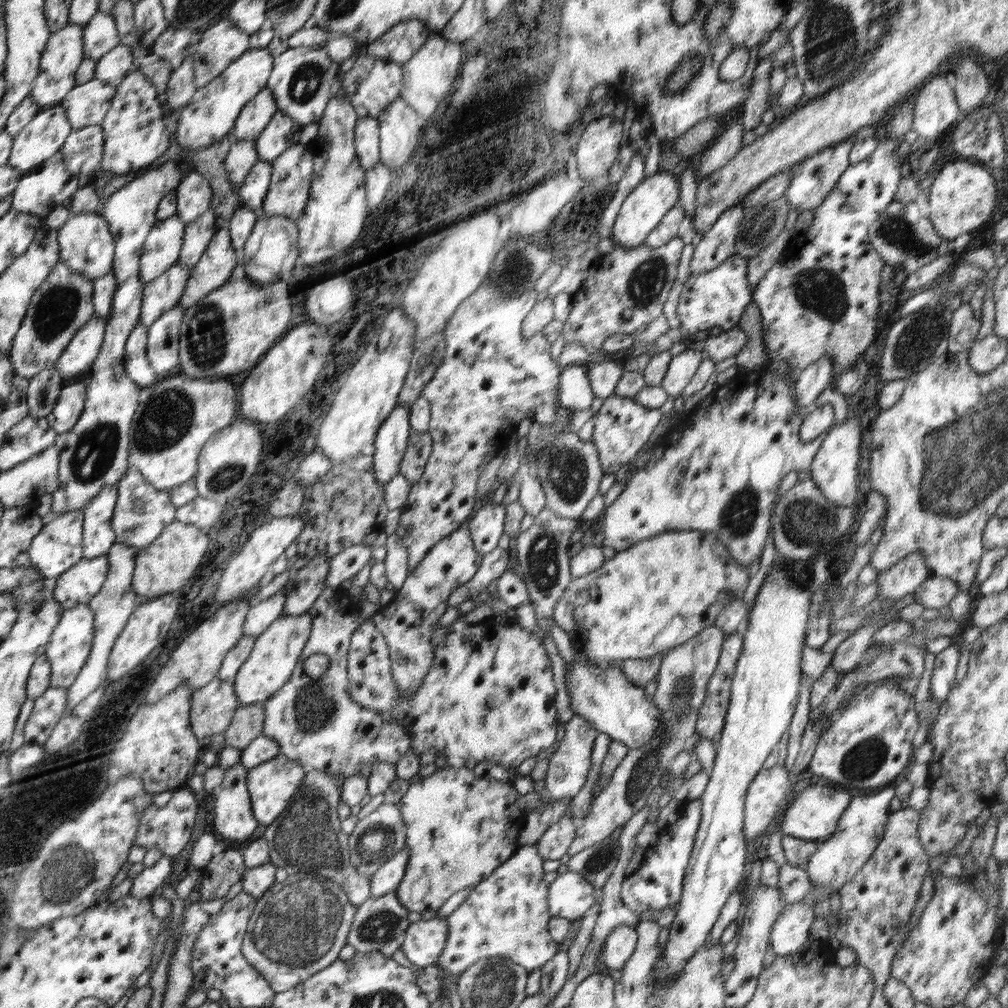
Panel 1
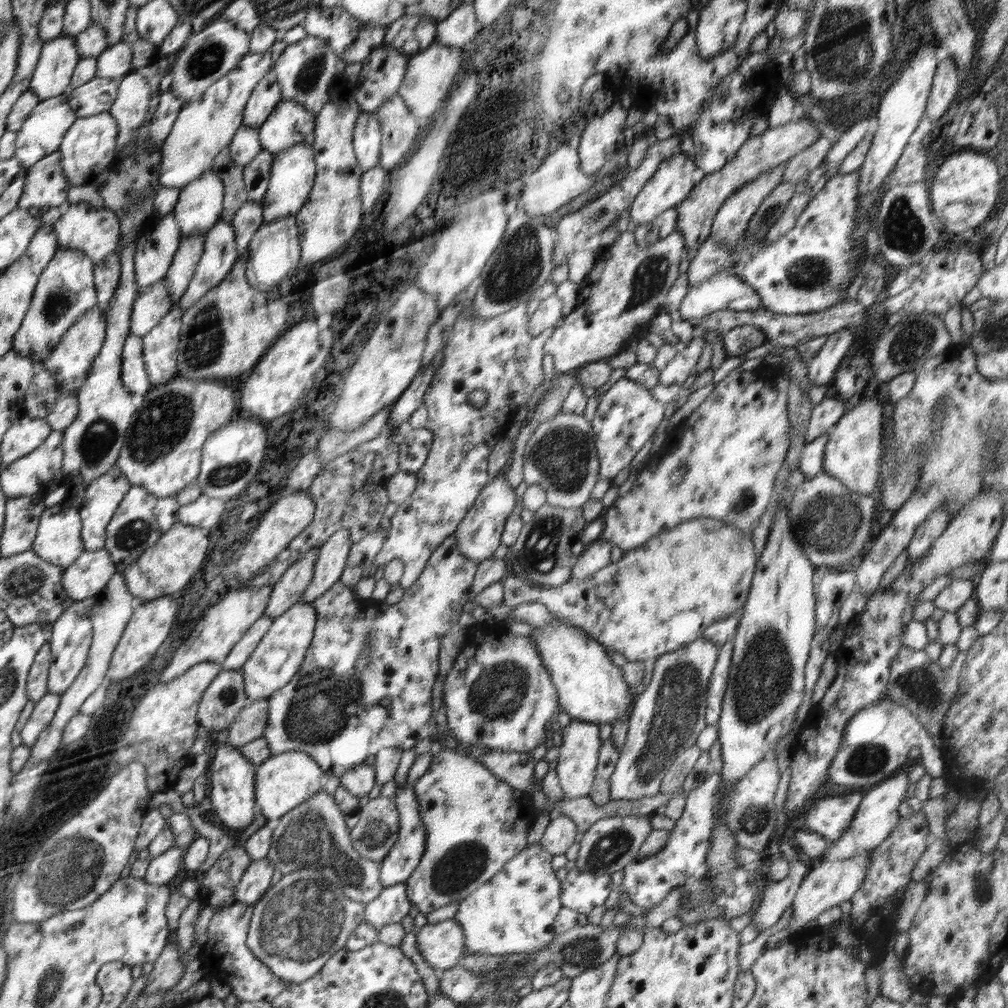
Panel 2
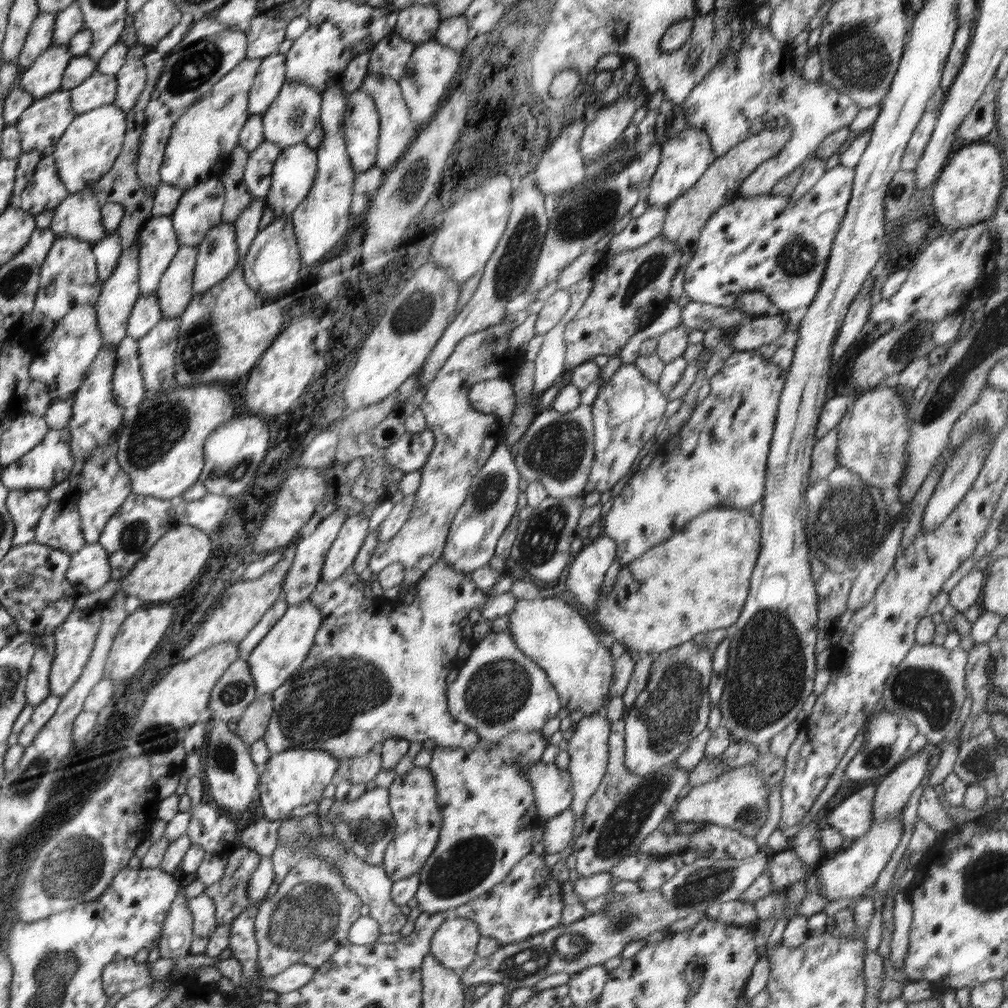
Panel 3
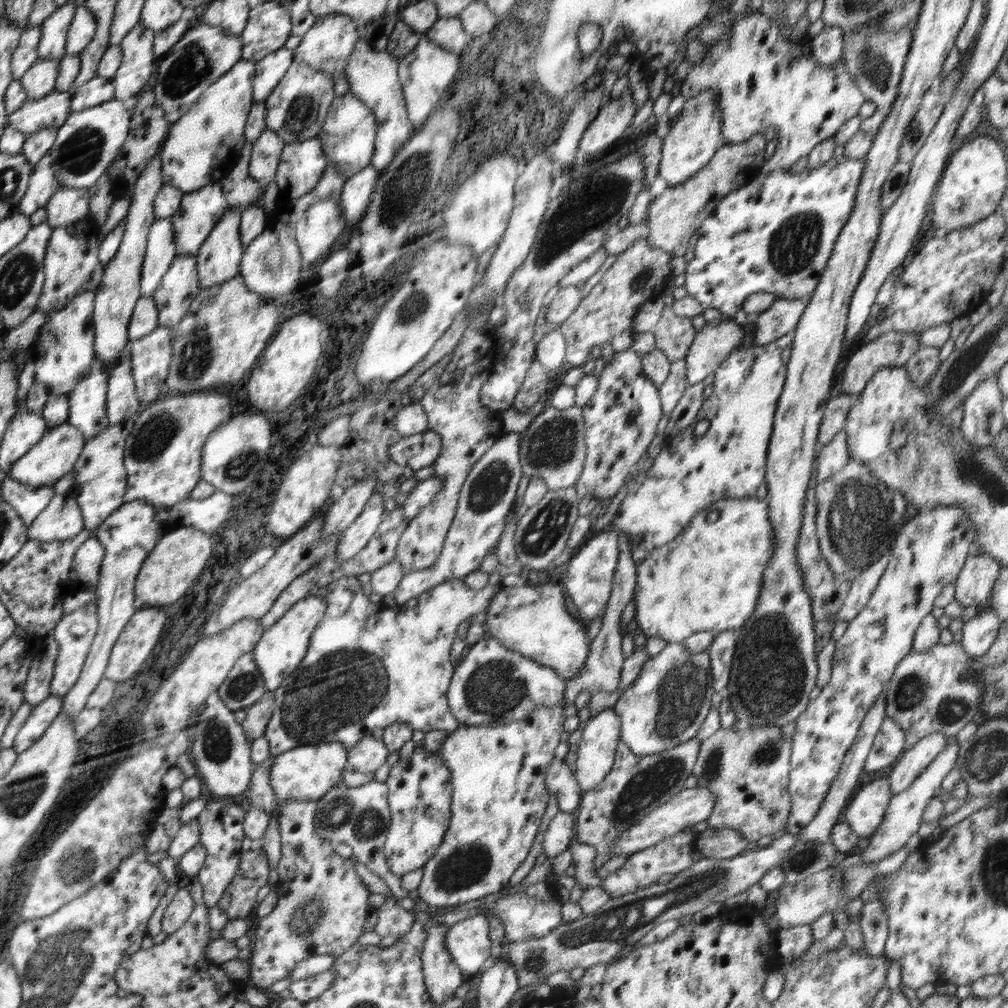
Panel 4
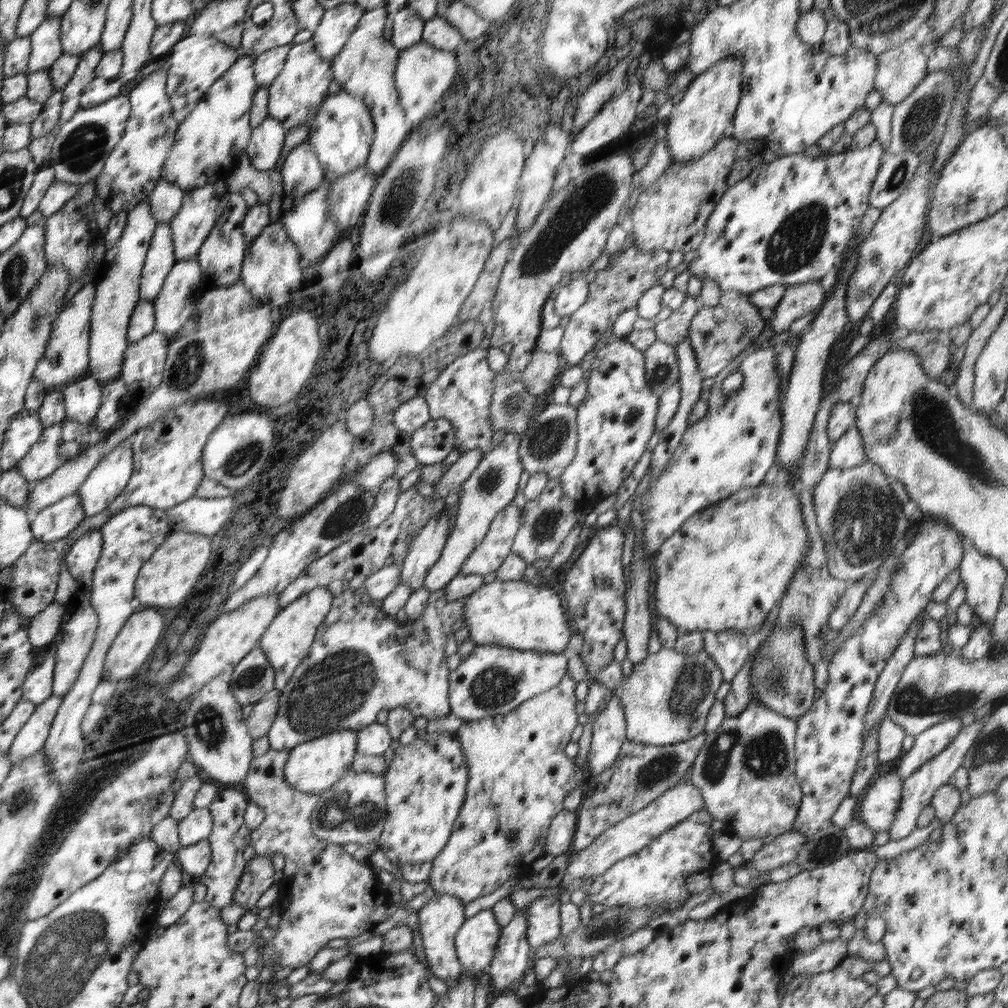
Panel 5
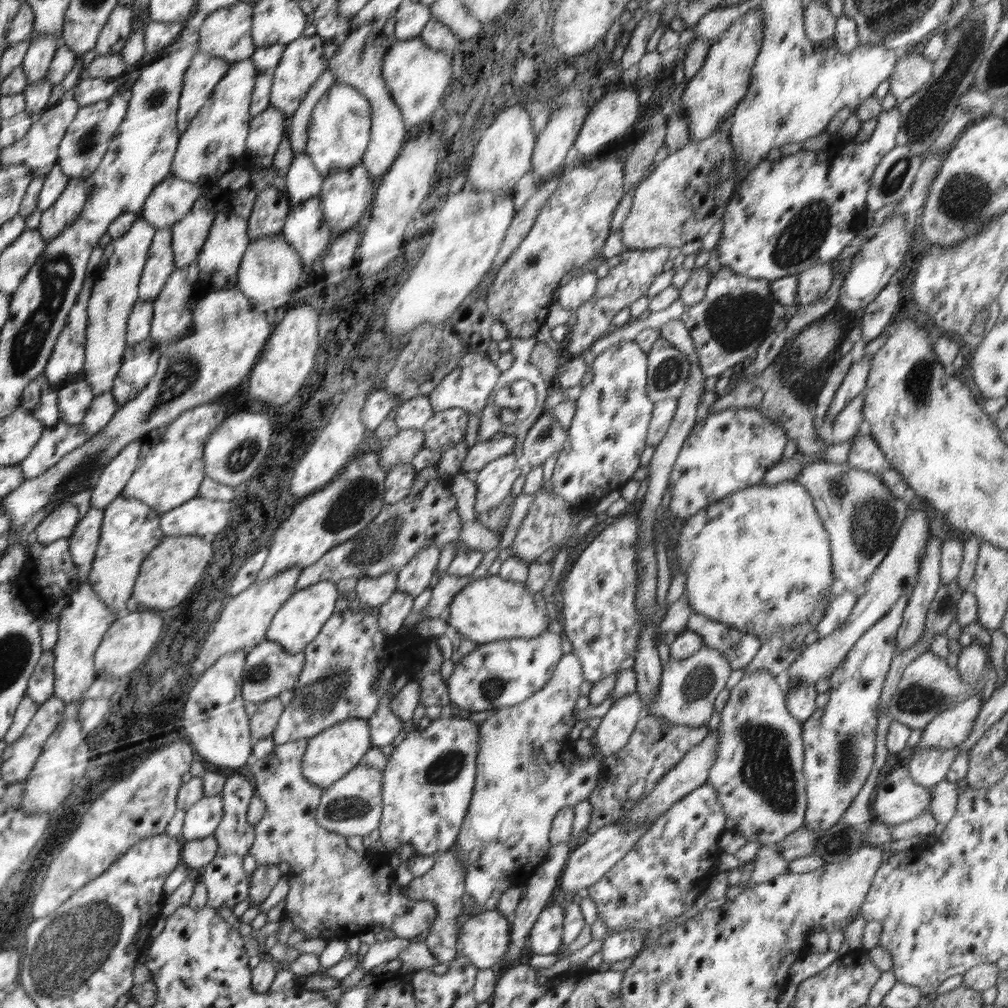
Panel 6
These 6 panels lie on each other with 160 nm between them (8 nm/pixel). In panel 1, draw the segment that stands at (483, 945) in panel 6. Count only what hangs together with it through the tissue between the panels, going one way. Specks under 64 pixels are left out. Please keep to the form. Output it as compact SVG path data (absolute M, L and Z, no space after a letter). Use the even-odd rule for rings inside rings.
M432 918L410 924L402 941L402 952L414 967L434 965L448 936L446 919Z

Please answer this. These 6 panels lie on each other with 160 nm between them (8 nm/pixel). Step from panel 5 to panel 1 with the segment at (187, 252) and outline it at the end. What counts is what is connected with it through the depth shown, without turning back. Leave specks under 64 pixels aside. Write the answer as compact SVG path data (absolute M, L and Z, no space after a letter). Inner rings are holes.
M194 171L182 178L175 191L179 196L179 211L176 215L187 223L195 221L211 208L214 188L211 188L210 180L198 172Z

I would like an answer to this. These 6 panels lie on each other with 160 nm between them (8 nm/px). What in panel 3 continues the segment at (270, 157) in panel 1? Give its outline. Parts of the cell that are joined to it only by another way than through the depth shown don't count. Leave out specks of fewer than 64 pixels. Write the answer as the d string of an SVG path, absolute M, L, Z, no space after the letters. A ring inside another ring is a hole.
M287 80L280 89L276 100L263 114L263 135L282 149L304 143L306 136L310 134L320 122L321 92L313 86L302 84L298 80Z

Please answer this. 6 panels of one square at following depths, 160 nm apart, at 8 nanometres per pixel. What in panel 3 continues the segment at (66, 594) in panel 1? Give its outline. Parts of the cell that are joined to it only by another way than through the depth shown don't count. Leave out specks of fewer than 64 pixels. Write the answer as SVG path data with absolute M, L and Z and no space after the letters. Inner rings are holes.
M85 542L84 546L78 552L71 555L68 563L69 567L65 577L78 595L99 590L99 588L104 587L111 580L112 568L110 554L99 542L95 542L94 544Z

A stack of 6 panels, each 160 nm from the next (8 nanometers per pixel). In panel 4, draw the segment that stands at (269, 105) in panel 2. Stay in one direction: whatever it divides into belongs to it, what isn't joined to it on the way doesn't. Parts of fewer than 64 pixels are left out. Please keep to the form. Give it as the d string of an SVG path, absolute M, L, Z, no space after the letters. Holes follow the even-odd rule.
M282 46L255 63L252 79L254 103L265 102L269 98L293 61L293 51Z

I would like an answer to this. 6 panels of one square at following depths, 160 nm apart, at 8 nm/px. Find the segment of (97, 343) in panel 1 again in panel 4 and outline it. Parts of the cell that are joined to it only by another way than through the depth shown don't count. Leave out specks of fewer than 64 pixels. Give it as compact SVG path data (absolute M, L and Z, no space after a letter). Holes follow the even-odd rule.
M94 290L83 292L48 318L41 327L36 347L29 349L26 366L18 377L22 390L30 389L35 383L47 386L47 392L53 396L67 395L76 387L78 380L86 377L88 368L94 360L94 323L92 322Z

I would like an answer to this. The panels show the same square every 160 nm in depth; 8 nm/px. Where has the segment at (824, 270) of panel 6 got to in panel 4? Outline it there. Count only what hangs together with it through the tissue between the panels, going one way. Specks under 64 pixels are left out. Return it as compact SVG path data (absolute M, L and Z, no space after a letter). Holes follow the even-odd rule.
M811 294L794 300L778 297L774 304L759 313L754 324L753 346L770 344L794 330L810 298Z

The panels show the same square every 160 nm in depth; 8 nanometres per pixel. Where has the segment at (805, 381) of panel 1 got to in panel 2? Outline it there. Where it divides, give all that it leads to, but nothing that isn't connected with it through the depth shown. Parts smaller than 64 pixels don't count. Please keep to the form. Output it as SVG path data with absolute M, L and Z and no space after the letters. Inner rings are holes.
M849 327L840 329L828 335L827 341L821 346L816 357L808 366L809 383L816 386L828 386L833 383L836 376L836 369L846 356L848 348L852 344L854 331Z

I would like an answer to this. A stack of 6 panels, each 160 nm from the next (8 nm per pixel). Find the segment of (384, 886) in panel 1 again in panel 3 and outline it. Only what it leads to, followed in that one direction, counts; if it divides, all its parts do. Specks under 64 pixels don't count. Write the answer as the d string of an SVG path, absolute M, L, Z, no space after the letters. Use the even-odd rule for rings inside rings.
M414 767L410 773L396 776L387 791L389 807L396 826L394 841L386 848L382 867L386 875L396 883L420 873L424 863L436 848L443 822L437 807L434 775L429 771L429 767Z

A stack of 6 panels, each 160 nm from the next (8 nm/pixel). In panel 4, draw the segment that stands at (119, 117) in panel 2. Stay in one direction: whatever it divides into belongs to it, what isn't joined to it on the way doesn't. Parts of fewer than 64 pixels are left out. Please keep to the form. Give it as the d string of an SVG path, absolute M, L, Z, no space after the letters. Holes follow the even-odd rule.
M142 20L140 24L136 24L136 28L132 29L132 32L123 39L123 42L119 44L121 48L121 63L116 71L116 74L112 77L114 87L114 99L123 101L130 104L131 101L140 94L142 86L146 84L146 80L150 78L150 74L154 74L154 58L152 58L152 38L155 38L154 31L142 27Z

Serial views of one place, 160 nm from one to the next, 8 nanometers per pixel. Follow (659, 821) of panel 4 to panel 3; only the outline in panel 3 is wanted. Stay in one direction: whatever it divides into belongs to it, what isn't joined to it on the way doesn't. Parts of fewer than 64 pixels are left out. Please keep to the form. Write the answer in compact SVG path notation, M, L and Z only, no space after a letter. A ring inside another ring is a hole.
M742 765L741 767L732 769L723 775L717 776L714 780L701 784L700 786L693 787L688 792L686 797L676 801L676 809L672 811L672 820L674 824L678 822L705 822L710 824L718 824L737 830L741 832L744 837L754 839L758 834L758 830L762 828L766 818L768 818L768 800L767 786L765 780L759 775L757 768L750 765Z

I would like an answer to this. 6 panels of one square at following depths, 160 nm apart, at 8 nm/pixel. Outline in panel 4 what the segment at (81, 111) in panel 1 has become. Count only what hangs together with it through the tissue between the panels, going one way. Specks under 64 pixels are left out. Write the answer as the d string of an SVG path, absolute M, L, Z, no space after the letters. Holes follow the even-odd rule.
M97 74L94 79L80 87L71 97L71 110L78 112L114 99L115 90L112 81L112 78L104 78Z

